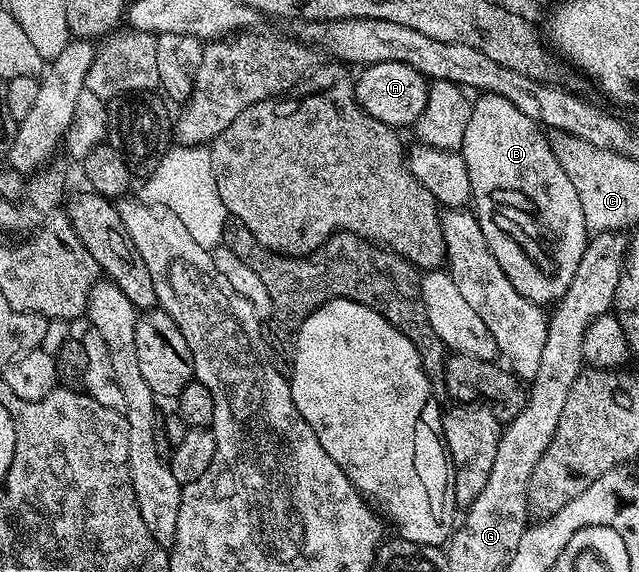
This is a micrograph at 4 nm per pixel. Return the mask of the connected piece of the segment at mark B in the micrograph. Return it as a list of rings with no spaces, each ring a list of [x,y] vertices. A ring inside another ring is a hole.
[[[482,93],[479,98],[479,101],[475,100],[471,104],[468,128],[464,131],[460,150],[471,180],[472,212],[480,223],[480,231],[484,231],[484,239],[488,243],[492,255],[496,255],[496,263],[500,263],[504,275],[508,275],[512,287],[516,287],[516,291],[520,291],[520,295],[524,295],[524,299],[535,301],[537,305],[543,307],[553,306],[562,298],[564,291],[568,291],[568,283],[572,283],[572,275],[576,275],[576,267],[580,267],[580,259],[586,250],[588,230],[584,223],[584,211],[580,207],[580,195],[576,195],[576,187],[572,187],[572,179],[568,179],[568,175],[564,175],[564,167],[560,167],[560,159],[556,159],[550,146],[550,137],[542,134],[545,133],[543,126],[528,115],[524,115],[524,111],[520,111],[520,107],[514,107],[499,93]]]

